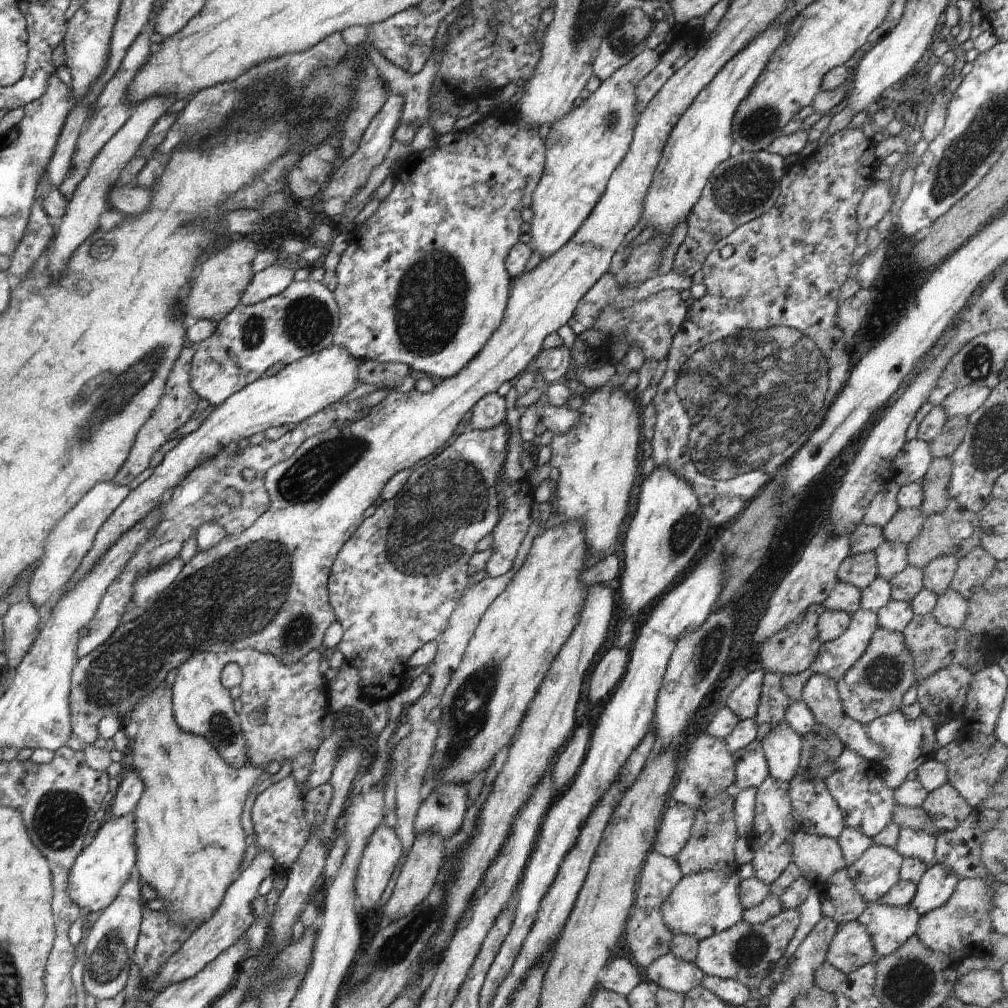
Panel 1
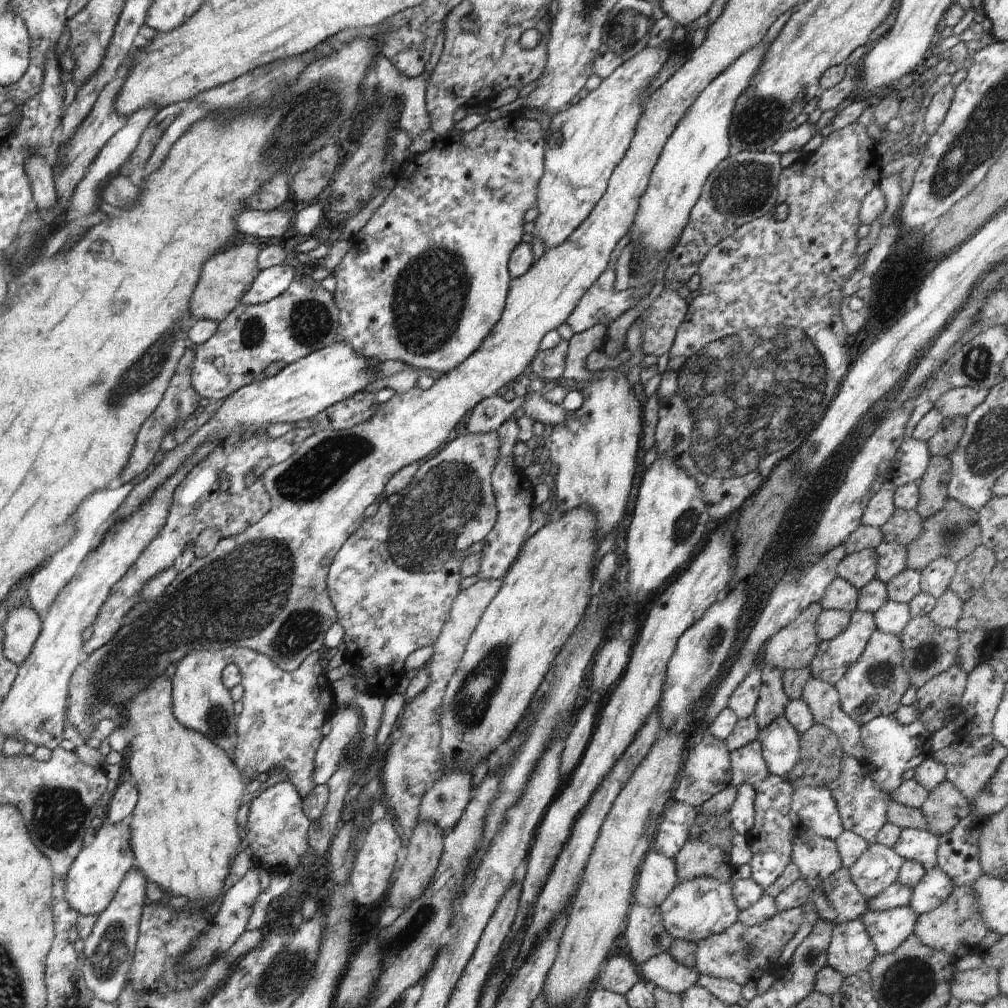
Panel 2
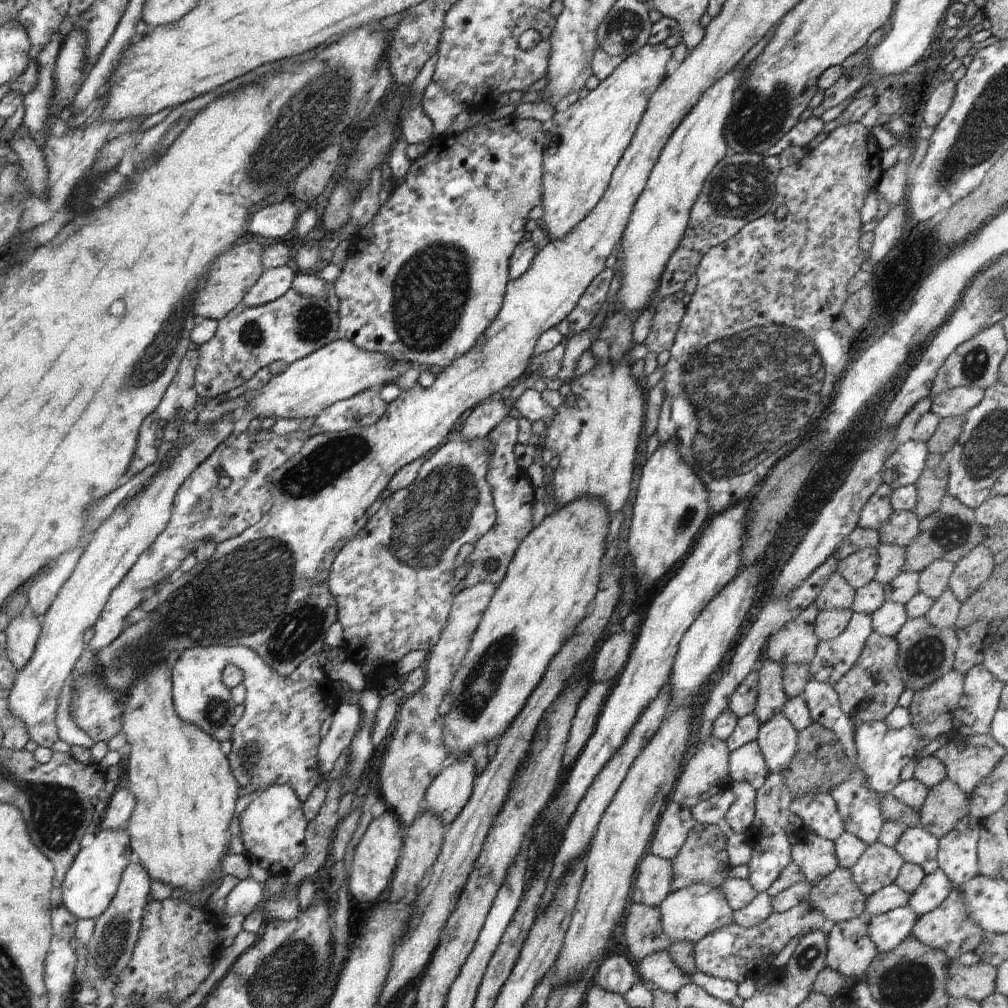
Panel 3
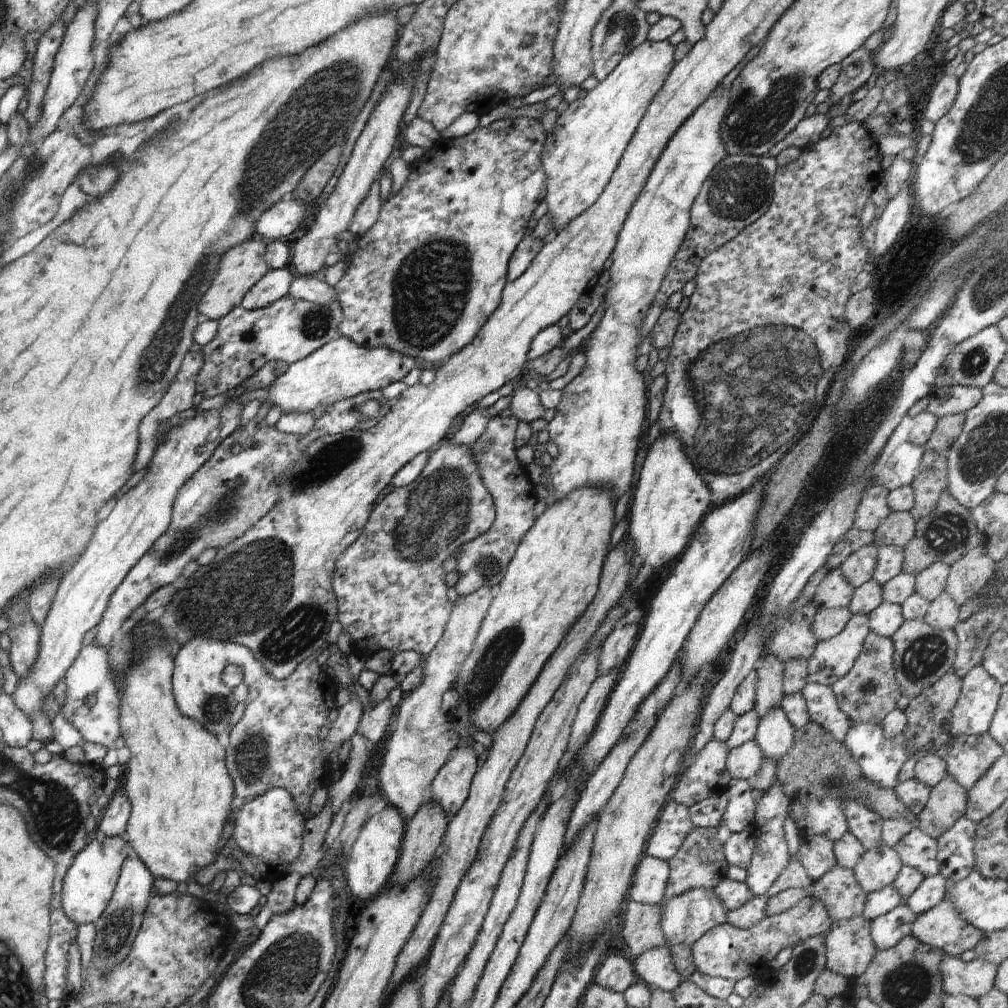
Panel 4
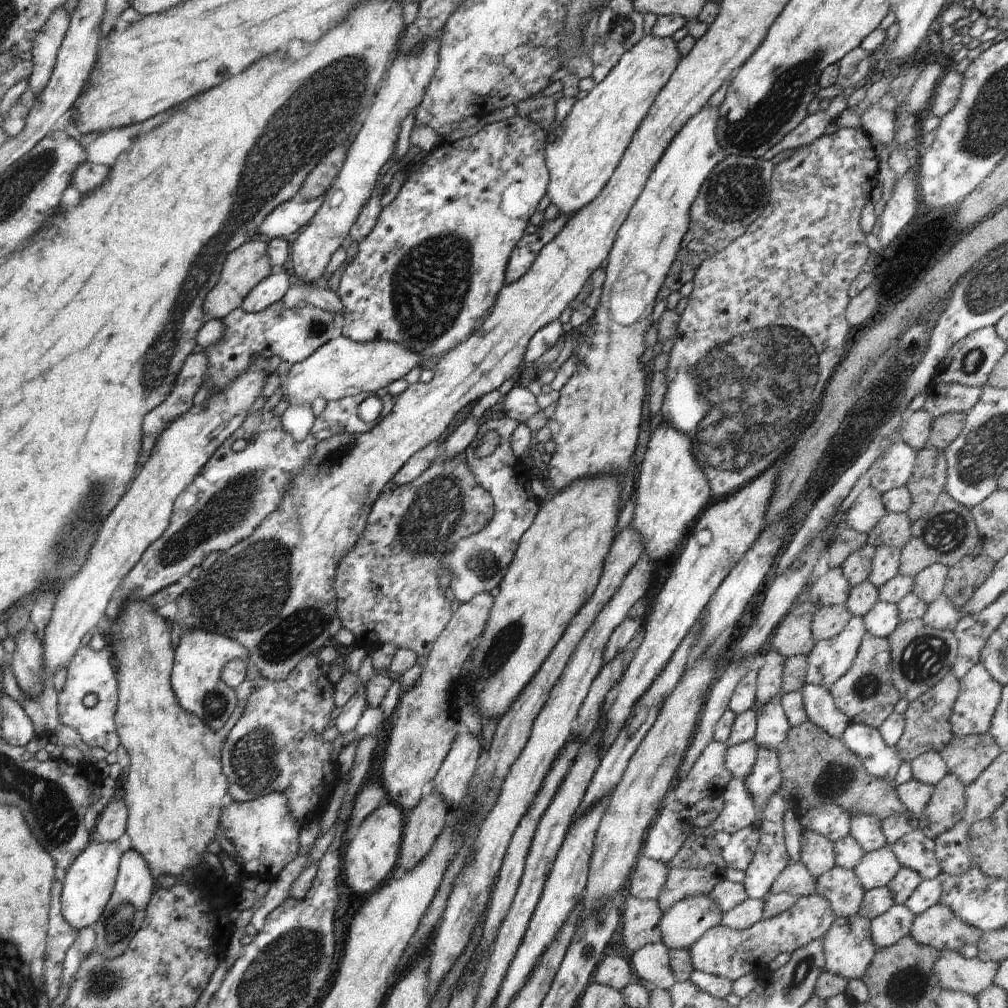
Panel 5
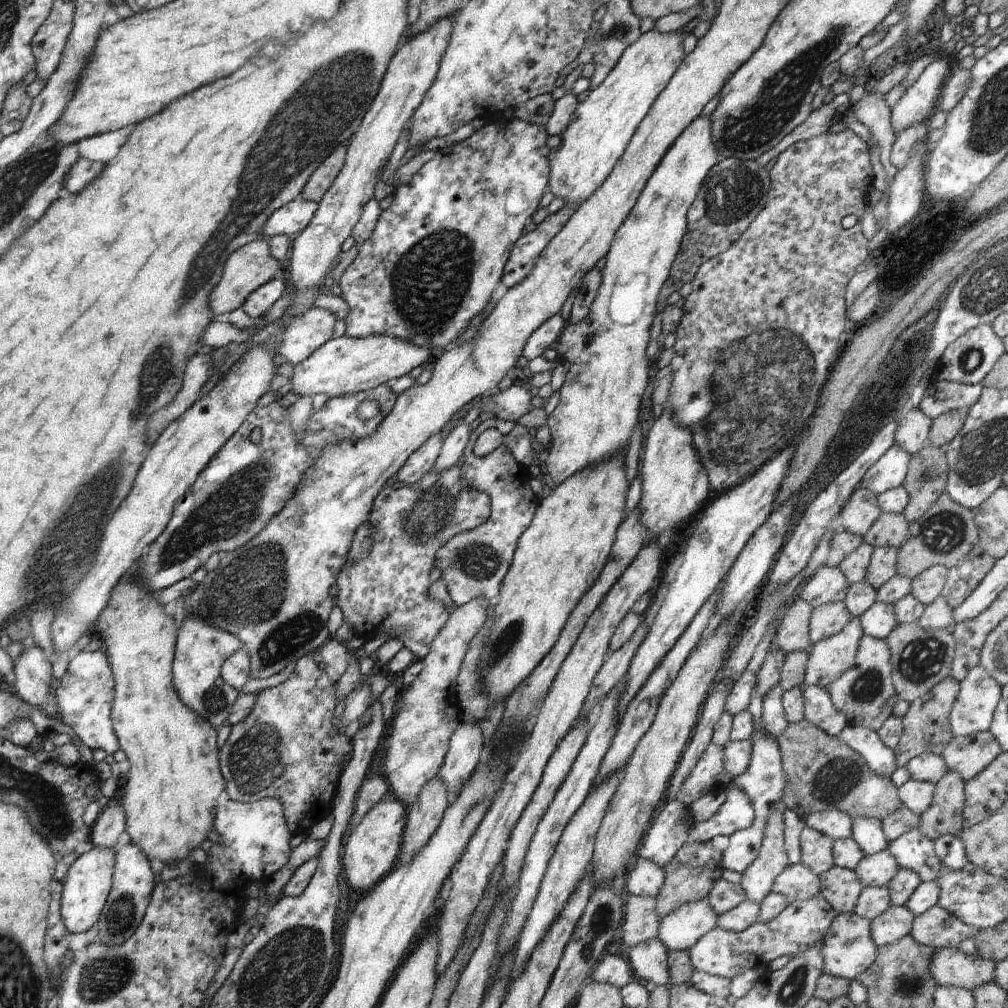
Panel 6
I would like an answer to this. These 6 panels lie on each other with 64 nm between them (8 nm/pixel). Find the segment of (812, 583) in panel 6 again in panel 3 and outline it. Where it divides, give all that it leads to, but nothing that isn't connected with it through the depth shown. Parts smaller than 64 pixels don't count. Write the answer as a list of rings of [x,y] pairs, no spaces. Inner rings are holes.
[[[833,573],[814,602],[820,611],[831,609],[852,609],[855,589],[840,574]]]

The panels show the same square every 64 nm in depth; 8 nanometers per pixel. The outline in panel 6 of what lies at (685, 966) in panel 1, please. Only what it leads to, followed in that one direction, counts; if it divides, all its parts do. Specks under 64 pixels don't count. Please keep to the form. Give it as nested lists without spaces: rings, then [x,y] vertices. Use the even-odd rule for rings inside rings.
[[[659,938],[636,944],[628,954],[629,965],[637,980],[644,984],[654,982],[657,986],[667,989],[671,987],[667,965],[668,957],[669,950]]]

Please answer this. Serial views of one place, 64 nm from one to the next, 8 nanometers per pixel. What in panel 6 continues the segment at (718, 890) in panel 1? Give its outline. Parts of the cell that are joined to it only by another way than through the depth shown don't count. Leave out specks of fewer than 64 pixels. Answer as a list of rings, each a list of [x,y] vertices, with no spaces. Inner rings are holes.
[[[706,899],[682,904],[660,921],[658,938],[669,951],[688,951],[702,936],[718,927],[718,917],[719,914],[714,912],[714,908],[706,902]]]

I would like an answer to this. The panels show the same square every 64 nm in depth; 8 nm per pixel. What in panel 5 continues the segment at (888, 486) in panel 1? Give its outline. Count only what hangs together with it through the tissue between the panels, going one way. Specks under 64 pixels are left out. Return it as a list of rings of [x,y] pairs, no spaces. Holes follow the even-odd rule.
[[[867,487],[845,512],[846,524],[858,534],[869,534],[886,513],[882,494],[872,487]]]

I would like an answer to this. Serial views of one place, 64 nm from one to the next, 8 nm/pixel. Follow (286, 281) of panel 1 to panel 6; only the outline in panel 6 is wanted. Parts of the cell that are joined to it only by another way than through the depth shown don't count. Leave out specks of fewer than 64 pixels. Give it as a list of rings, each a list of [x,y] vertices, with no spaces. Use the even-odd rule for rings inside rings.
[[[272,279],[270,282],[254,290],[244,301],[241,309],[250,316],[250,318],[260,318],[270,310],[271,306],[277,300],[282,298],[284,290],[286,290],[286,284],[283,279]]]

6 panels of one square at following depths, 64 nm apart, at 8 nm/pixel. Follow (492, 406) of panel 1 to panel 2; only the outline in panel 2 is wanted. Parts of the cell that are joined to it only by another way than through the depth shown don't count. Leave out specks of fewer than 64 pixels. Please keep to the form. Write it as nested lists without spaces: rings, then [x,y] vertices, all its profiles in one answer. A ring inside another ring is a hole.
[[[496,395],[482,400],[470,414],[466,430],[469,434],[483,434],[496,431],[507,422],[514,412],[526,401],[525,396],[516,397],[511,402]]]

